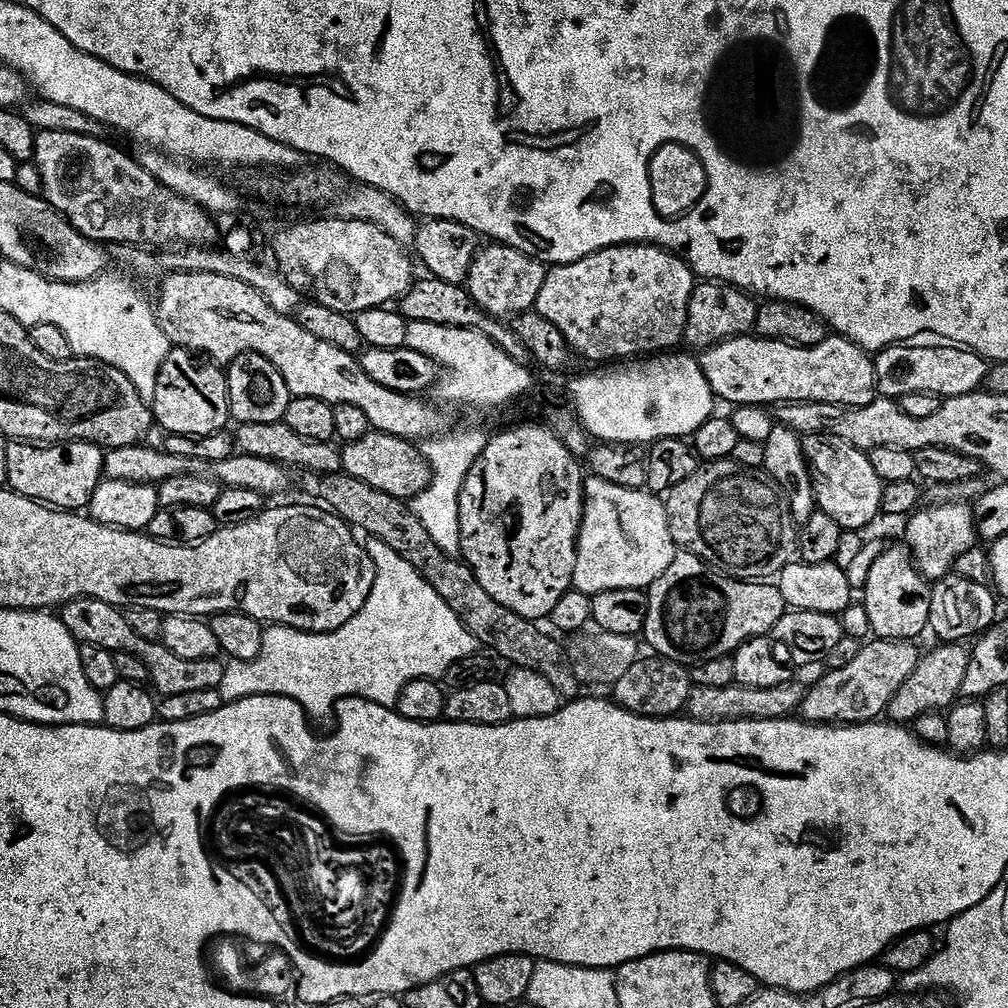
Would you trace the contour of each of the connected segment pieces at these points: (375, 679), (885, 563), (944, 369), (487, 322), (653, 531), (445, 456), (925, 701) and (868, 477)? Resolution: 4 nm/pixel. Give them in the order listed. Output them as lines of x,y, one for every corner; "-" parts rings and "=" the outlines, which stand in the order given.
369,539
366,544
370,558
376,564
376,584
372,588
370,598
366,602
366,606
362,606
362,610
358,610
358,614
354,614
354,618
350,618
350,622
346,622
346,626
342,626
333,632
303,632
297,628
285,628
283,626
272,626
264,633
264,646
262,654
253,660
228,660
224,664
224,673
222,674
222,682
220,683
220,693
225,704
233,704
242,698
250,698
251,696
285,696
294,702
298,702
308,713
309,717
324,716
333,711
340,701
357,696
363,700
374,702
378,706
386,706
395,709
398,698
402,694
404,687
415,680
436,680
437,678
447,677
450,669
458,663
459,660
465,660
467,656
474,656
478,651
478,645
474,634
468,632
468,628
458,618
458,614
454,614
454,610
442,598
442,594
438,594
438,590
430,584
426,577
415,568
410,562
406,562
397,552
390,550
390,546
380,543
378,540
=
903,543
885,547
870,566
870,574
862,589
862,602
870,614
872,636
881,640
911,640
929,631
930,598
932,590
912,558
912,552
=
919,343
894,344
883,352
875,353
876,391
884,398
899,398
906,394
938,394
941,398
965,396
971,392
979,392
985,387
990,371
989,361
968,348
959,346
940,346
944,348
919,348
=
435,278
423,279
417,279
412,289
405,296
401,296
398,301
398,310
404,315
405,320
414,324
430,322
434,326
469,328
493,340
502,351
510,354
510,358
514,358
514,362
518,362
521,366
533,363
530,350
522,346
522,338
518,338
518,334
514,334
514,330
503,319
486,314
479,308
464,284
451,284
=
589,475
584,481
584,517
580,523
580,536
576,539
576,565
572,587
587,596
597,596
606,590
627,588
651,588
652,583
674,562
677,554
676,543
670,534
670,522
665,501
659,495
639,488
614,486
602,478
=
456,432
453,436
432,438
423,445
424,456
432,467
432,484
410,502
412,511
426,526
430,538
448,556
459,557
460,551
460,495
466,482
466,474
478,462
482,450
488,444
489,433
=
944,642
932,653
921,655
914,674
894,694
886,716
901,726
911,725
922,714
947,710
961,699
962,682
966,678
966,666
970,666
971,651
960,642
=
810,434
804,436
803,441
804,458
812,470
817,509
830,514
845,532
860,532
870,527
876,515
881,515
885,482
878,478
874,466
870,466
868,453
833,436

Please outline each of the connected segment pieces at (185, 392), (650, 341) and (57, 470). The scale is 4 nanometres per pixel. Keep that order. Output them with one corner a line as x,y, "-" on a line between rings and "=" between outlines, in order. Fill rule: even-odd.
173,347
158,374
158,390
150,402
155,423
173,436
209,436
230,424
228,377
223,367
198,358
186,348
-
208,363
208,364
203,364
=
619,244
617,248
604,248
600,252
590,254
573,264
557,264
549,271
546,282
542,282
542,291
538,294
538,302
535,311
546,318
546,322
554,322
558,330
566,338
568,345
572,347
573,353
585,356
588,360
600,360
596,362
624,362
629,358
644,358
649,354
664,354
669,350
676,350
681,347
688,321
688,307
692,292
696,288
698,277
692,271
692,267
684,261
681,256
675,252
667,252
665,248
658,248
655,244
=
85,440
69,444
41,446
31,442
12,442
6,450
7,487
20,496
47,504
57,510
87,509
94,490
104,476
105,449

